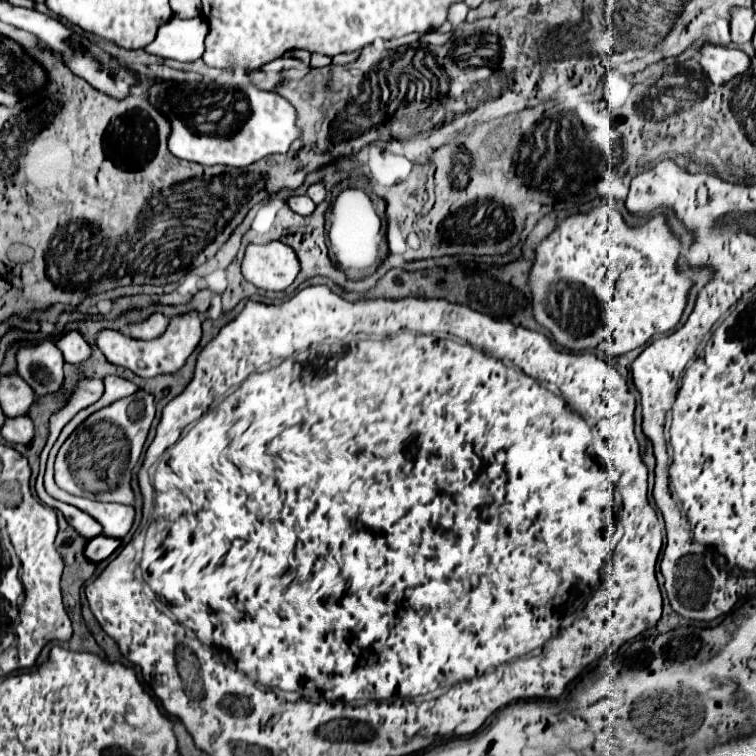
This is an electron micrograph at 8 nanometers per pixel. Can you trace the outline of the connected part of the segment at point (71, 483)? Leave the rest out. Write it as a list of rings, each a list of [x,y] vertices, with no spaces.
[[[137,390],[135,394],[115,400],[113,404],[93,412],[59,448],[55,456],[55,484],[75,496],[133,504],[133,490],[129,480],[143,452],[153,418],[155,400],[153,394],[145,390]]]

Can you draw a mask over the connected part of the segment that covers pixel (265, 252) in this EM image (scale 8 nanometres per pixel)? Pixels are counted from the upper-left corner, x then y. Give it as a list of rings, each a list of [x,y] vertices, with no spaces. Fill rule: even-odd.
[[[271,240],[267,244],[247,244],[241,262],[245,280],[261,290],[285,290],[299,274],[299,260],[291,246]]]

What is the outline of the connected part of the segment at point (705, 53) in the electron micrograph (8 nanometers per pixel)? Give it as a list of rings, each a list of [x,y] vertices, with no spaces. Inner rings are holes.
[[[701,44],[699,48],[699,62],[705,70],[705,74],[715,82],[731,82],[735,76],[743,74],[749,66],[749,56],[733,46],[721,46],[721,44]]]

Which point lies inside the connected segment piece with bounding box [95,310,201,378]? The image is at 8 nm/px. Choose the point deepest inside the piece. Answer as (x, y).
(167, 353)

